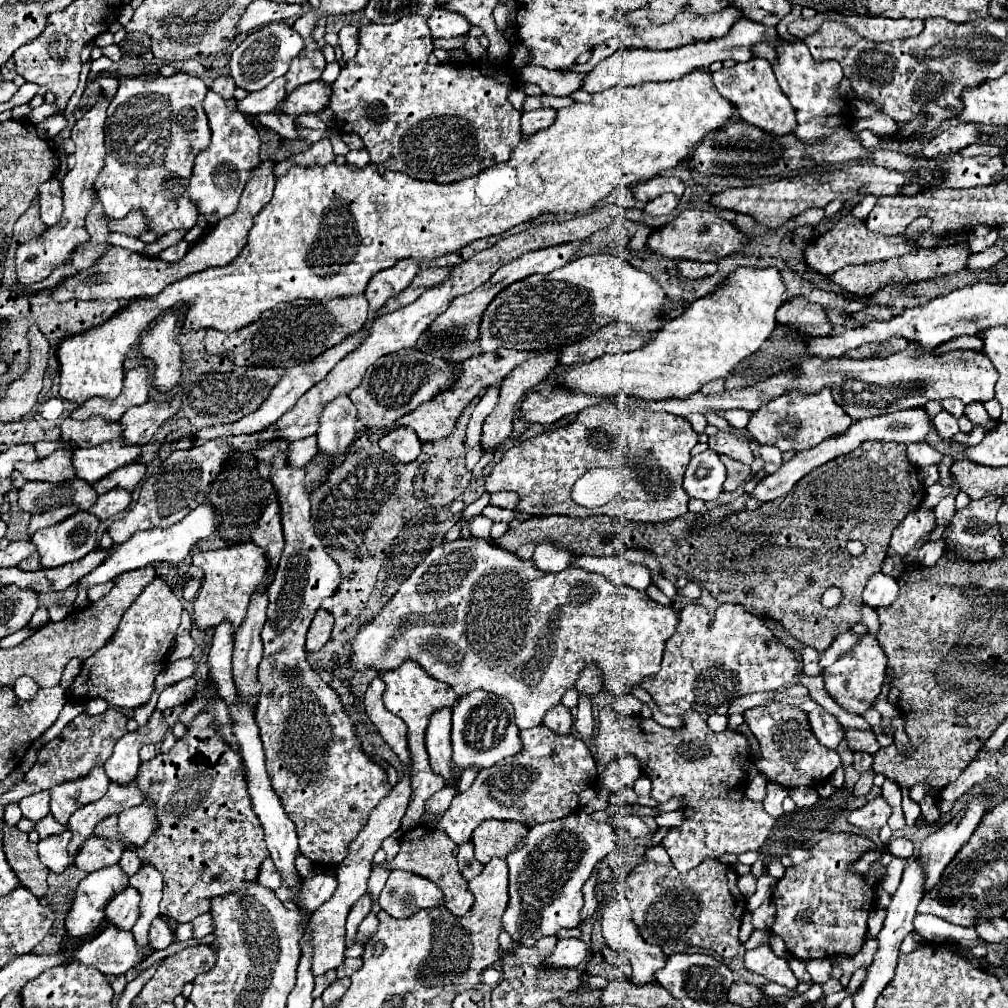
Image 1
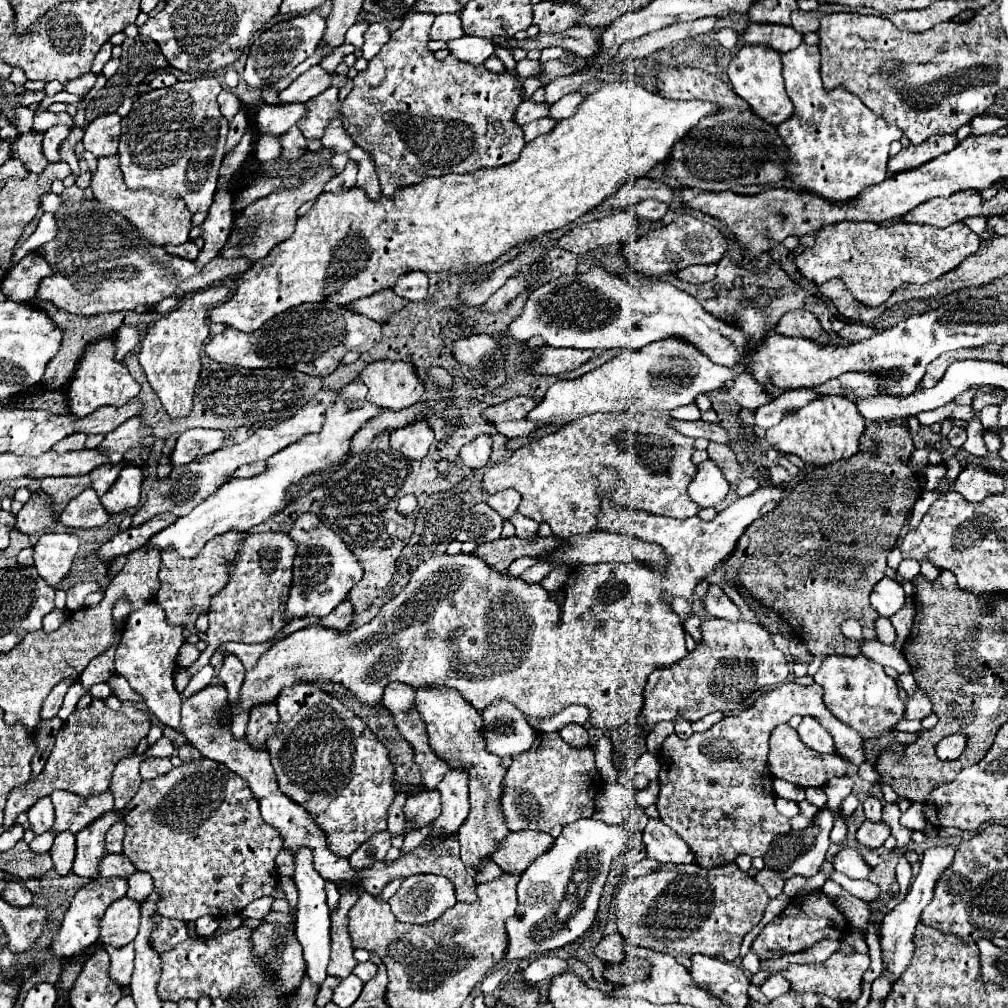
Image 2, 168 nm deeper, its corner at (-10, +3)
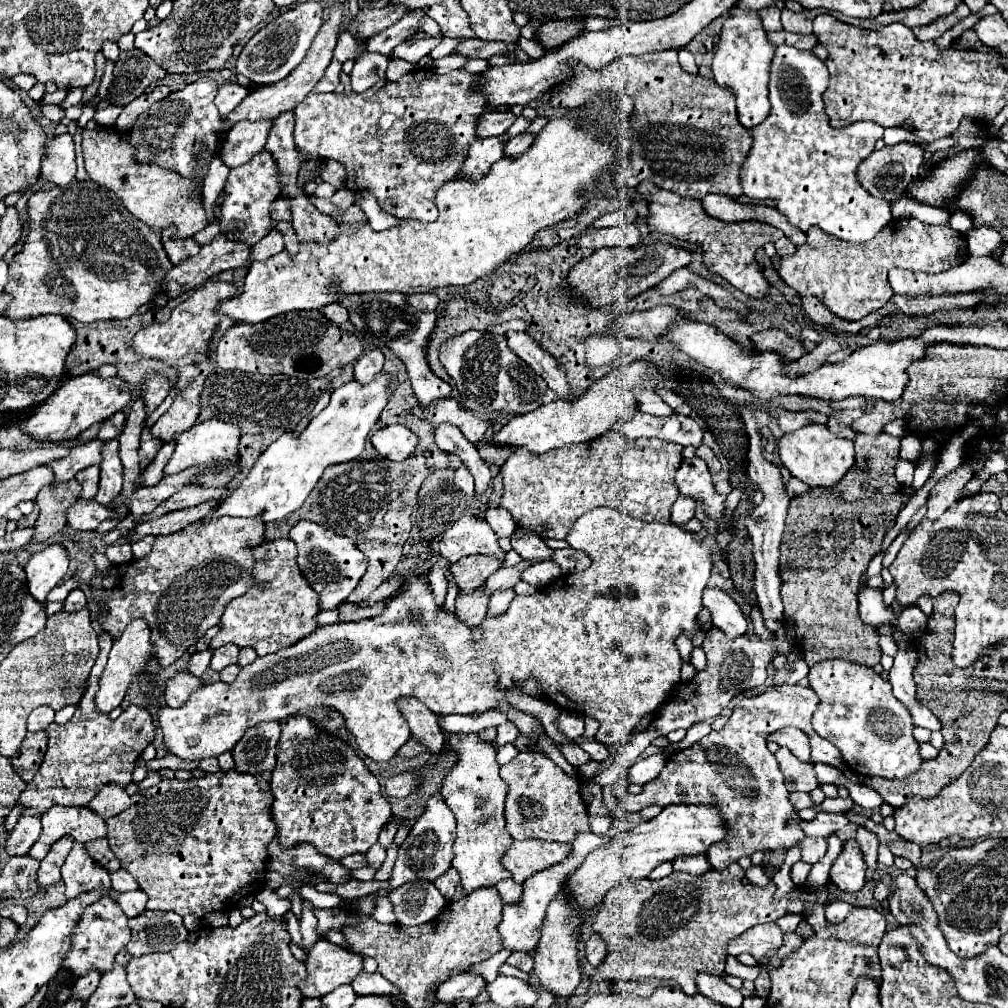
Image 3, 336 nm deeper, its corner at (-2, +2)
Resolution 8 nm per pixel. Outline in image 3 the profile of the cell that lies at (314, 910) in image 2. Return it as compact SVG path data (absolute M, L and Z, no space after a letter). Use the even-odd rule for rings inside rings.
M306 902L306 906L302 906L302 918L300 918L300 930L302 930L302 936L304 936L304 950L308 952L314 944L316 944L316 932L318 932L318 920L312 912L312 904Z

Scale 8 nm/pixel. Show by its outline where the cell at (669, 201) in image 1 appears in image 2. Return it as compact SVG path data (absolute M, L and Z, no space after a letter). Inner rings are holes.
M650 199L650 201L642 201L640 205L636 205L634 211L640 219L662 219L668 213L668 205L662 201L658 203L658 201Z

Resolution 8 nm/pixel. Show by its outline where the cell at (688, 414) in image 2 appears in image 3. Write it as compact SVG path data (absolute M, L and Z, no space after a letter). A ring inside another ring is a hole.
M632 390L636 394L636 408L640 412L652 414L652 416L672 416L672 408L668 404L662 402L662 398L658 394L654 394L652 390Z

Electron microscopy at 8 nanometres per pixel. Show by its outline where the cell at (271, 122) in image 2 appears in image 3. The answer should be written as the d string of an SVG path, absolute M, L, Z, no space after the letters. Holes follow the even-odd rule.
M238 122L228 134L226 140L218 152L218 158L228 166L236 168L246 164L254 154L258 154L264 148L264 140L268 138L268 132L272 128L272 122Z

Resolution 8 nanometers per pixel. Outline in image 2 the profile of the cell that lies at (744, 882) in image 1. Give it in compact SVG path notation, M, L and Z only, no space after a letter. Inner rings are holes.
M764 867L762 871L758 871L758 873L756 873L756 877L754 877L754 879L756 879L764 889L766 889L766 893L768 893L768 897L770 897L770 899L782 893L784 881L782 881L780 873L776 873L776 871L772 871L772 869L766 869L766 867Z

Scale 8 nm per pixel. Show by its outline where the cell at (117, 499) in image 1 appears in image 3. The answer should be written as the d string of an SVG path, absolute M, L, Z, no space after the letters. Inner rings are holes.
M106 440L100 462L100 490L96 494L98 504L110 504L122 492L122 462L118 456L118 440Z

